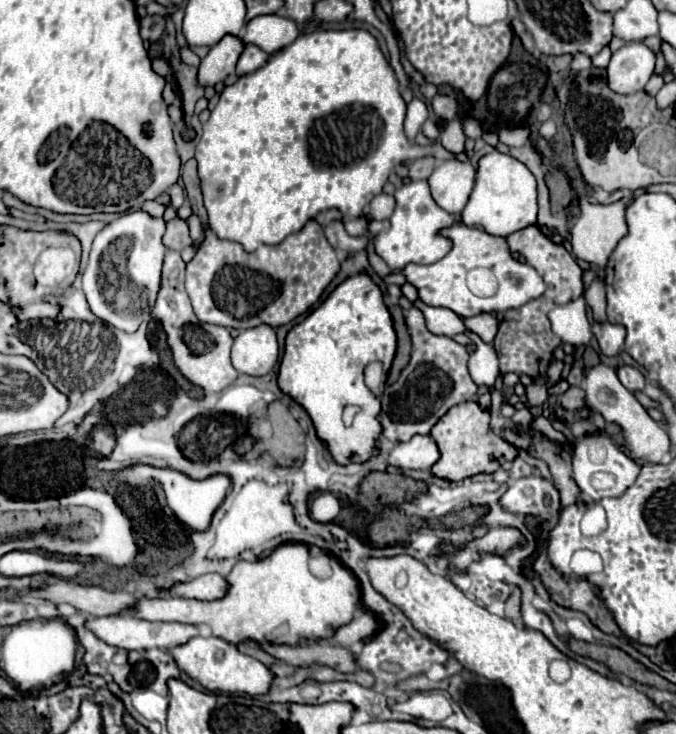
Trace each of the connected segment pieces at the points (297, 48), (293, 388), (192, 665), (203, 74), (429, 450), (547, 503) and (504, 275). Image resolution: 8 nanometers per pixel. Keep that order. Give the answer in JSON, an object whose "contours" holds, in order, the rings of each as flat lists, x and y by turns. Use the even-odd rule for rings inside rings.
{"contours":[[[322,30,322,32,310,32,298,36,292,44,286,48,274,52,266,66,258,68,252,74,246,74,238,78,232,86,226,86,220,94,220,100,216,108,212,110,208,122,204,124,204,134,200,144,196,146,195,156,198,162,198,176,202,184,202,194,204,194,204,208,208,212,208,224,210,230,222,238,222,240,232,240,240,242,244,250,248,250,248,242,254,244,266,244,274,246,280,244,286,236,292,236,304,228,308,220,314,220,318,212,336,208,340,210,346,218,356,218,364,212,364,208,370,204,374,196,382,192,382,186,386,184,392,168,402,162,412,162,420,156,424,156,424,148,410,144,410,140,404,134,402,122,406,114,406,102,400,96,400,86,396,80,394,70,386,62,384,54,378,48,378,42,374,36,366,30]],[[364,272,338,284,336,290,286,336,286,348,278,370,280,390,310,414,318,438,328,444,330,454,342,466,364,462,378,454,374,442,382,432,378,422,380,398,364,386,364,368,374,360,388,364,394,354,396,332,392,316,384,304,382,290],[346,404,358,408,350,426,344,426,342,420]],[[194,636,192,640,188,640,188,644,172,646,168,652,182,672,186,672,190,678,194,678,196,682,200,682,204,688,212,692,244,692,252,696,266,694,274,678,272,672,262,662,238,652,234,644,218,636,210,636,210,638]],[[224,36,216,46,210,48,208,56,202,60,198,70,198,82,202,86,214,86,224,82,236,70,236,62,244,50,240,36]],[[414,436,408,442,396,444,390,452,388,462,396,468,410,468,410,470,430,470,432,464,440,458,438,446,430,436]],[[540,476,520,478,508,486,498,504,514,514,532,514,540,518,548,518,550,514,560,510,558,490,550,480]],[[454,224,452,228,446,228,442,234,448,236,454,242,454,246,440,262,434,262,430,266,408,264,402,270,404,276,408,278,408,282,418,288,420,300,424,304,450,308,458,316,468,318,468,316,476,316,476,314,482,314,482,312,504,312,504,310,510,310,510,308,520,308,526,302,530,302,534,298,540,298,544,294,546,284,540,278,540,274,530,264,514,260,504,238,492,236,492,234,484,232,482,228,468,228,464,224],[472,268,488,268,496,274,498,292,494,296,480,298,480,296,474,296,468,290,466,274]]]}

